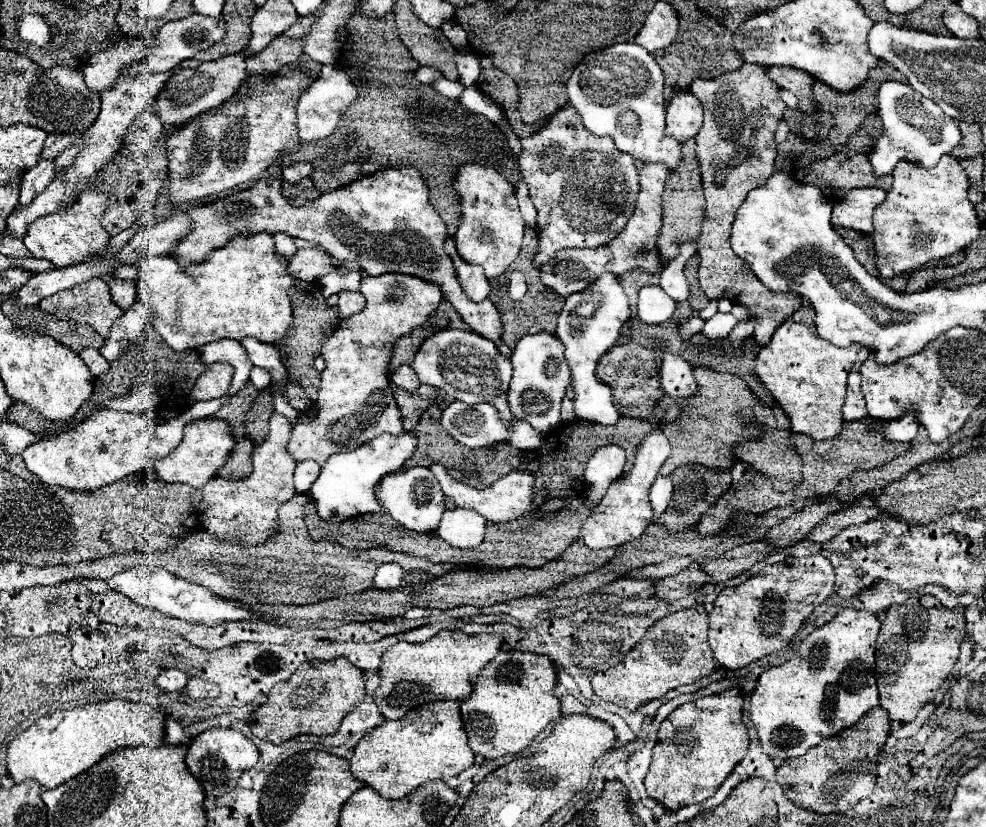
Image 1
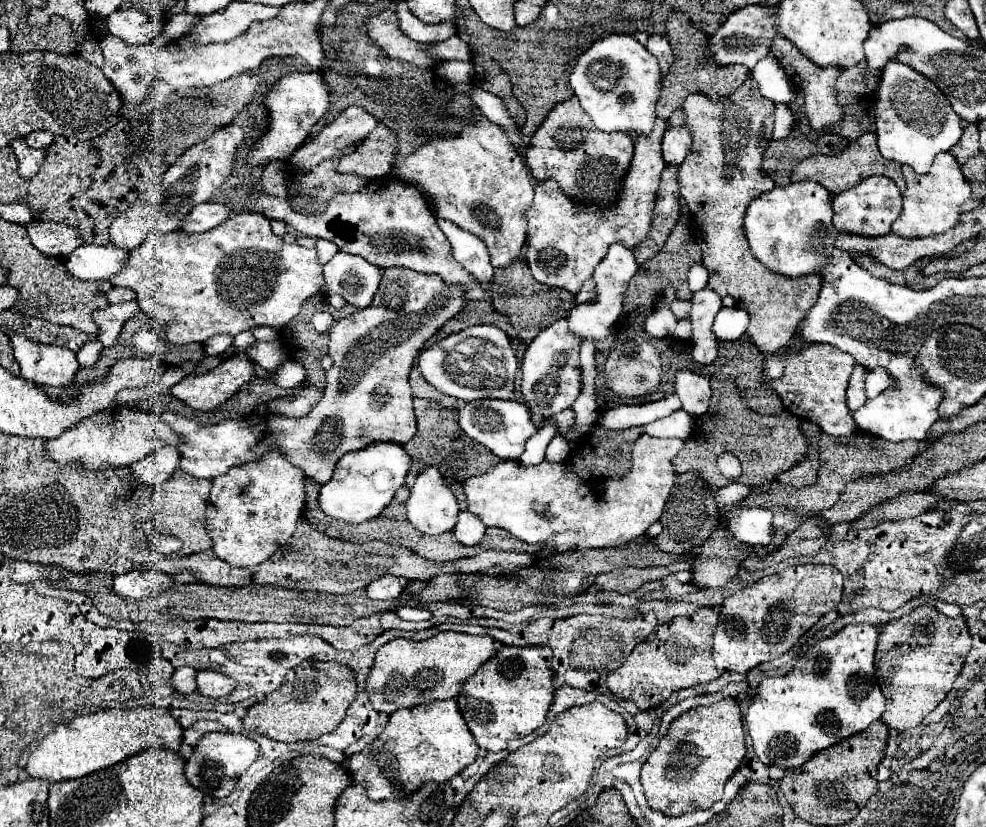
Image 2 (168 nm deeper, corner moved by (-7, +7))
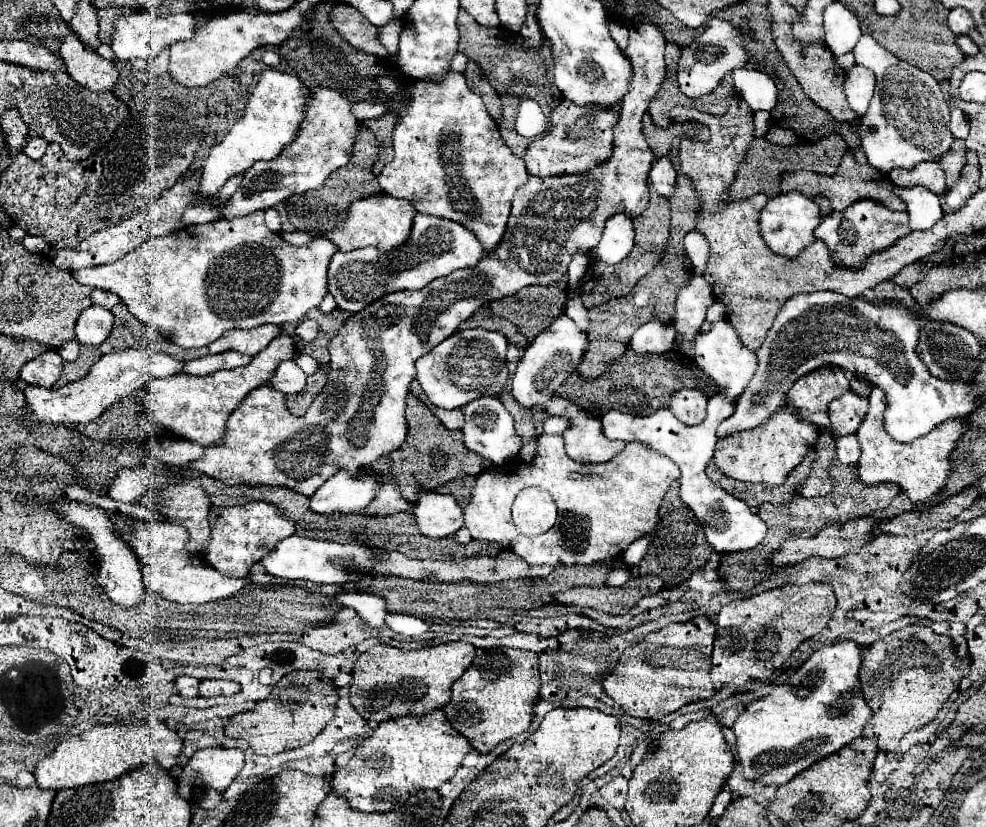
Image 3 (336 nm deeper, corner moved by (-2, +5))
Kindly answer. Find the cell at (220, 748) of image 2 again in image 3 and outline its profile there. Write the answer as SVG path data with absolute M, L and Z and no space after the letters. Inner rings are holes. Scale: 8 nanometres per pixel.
M202 748L198 750L188 764L184 766L180 778L178 778L178 794L200 806L200 808L216 808L222 800L222 794L230 786L230 782L240 774L244 768L244 750L242 748Z

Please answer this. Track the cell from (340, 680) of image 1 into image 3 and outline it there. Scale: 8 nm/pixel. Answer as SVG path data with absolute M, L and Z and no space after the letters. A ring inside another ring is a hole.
M296 670L288 676L282 676L280 682L274 684L270 696L266 700L260 700L254 710L232 716L224 732L230 738L246 740L256 754L272 756L284 750L300 748L316 738L334 718L338 700L338 688L330 678L322 676L320 672Z

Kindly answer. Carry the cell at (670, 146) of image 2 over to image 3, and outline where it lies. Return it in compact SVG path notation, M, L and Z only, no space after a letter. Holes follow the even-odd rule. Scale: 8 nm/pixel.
M664 156L664 158L660 158L652 164L650 182L658 190L658 194L670 198L670 194L674 190L674 184L676 184L676 168L674 168L670 156Z

